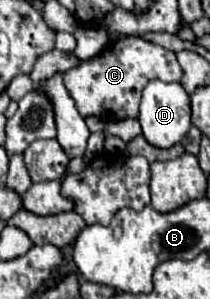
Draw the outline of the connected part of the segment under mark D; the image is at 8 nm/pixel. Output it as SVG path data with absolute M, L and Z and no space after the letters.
M150 81L142 91L140 101L140 125L142 135L150 145L156 145L160 149L170 149L172 145L180 143L182 137L190 129L190 97L184 93L184 87L180 83L164 83L164 81Z

